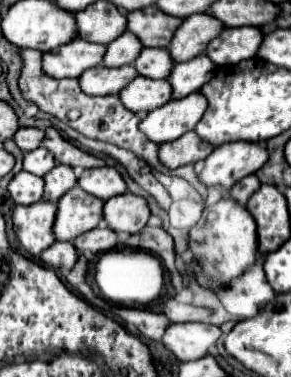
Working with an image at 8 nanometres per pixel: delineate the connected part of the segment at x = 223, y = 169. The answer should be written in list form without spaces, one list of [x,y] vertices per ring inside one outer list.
[[[224,143],[216,147],[206,159],[204,159],[204,169],[200,171],[200,181],[206,187],[222,187],[222,189],[232,189],[234,183],[238,183],[242,177],[252,175],[262,167],[268,159],[266,147],[262,143]]]

